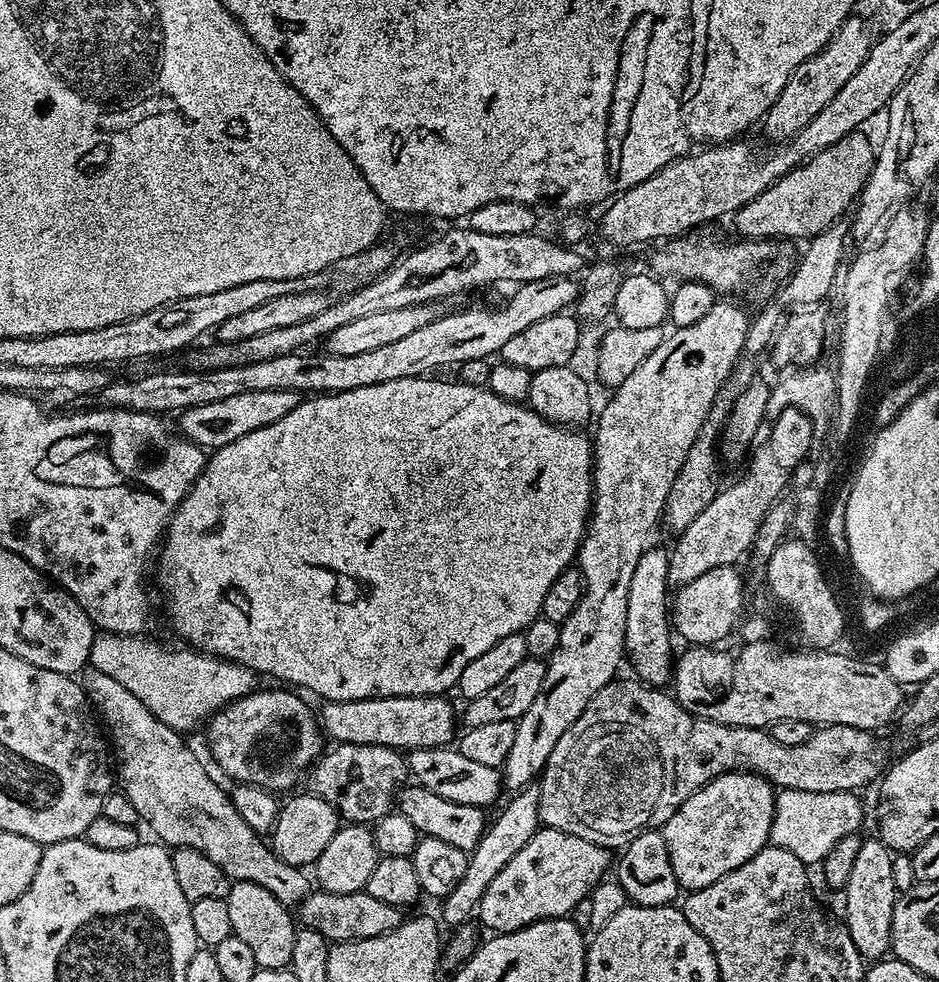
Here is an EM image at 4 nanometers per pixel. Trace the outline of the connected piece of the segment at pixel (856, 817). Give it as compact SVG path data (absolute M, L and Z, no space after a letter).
M781 789L776 795L768 839L771 847L789 850L806 866L819 865L842 838L857 833L864 818L857 793Z

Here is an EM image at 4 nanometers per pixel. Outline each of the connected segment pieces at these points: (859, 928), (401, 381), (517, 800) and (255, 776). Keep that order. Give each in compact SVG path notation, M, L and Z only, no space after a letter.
M879 838L865 839L858 850L858 858L854 858L854 870L850 870L848 884L842 889L843 923L848 926L854 946L868 962L887 957L892 946L892 915L898 895L891 866L893 857Z
M398 378L374 386L362 386L353 392L334 392L301 399L299 406L290 410L286 418L278 418L278 422L262 426L262 430L254 430L254 434L246 434L246 438L230 442L230 446L217 448L207 457L204 473L192 483L192 489L184 495L184 500L176 508L166 529L166 539L158 552L160 588L164 591L164 604L168 607L173 630L184 639L181 641L187 647L204 652L208 656L218 656L221 660L232 660L261 677L273 676L276 680L285 680L288 683L285 685L305 693L313 692L314 695L321 696L321 701L324 702L369 700L379 696L444 696L451 688L453 691L459 685L462 670L466 670L466 666L470 666L470 662L474 662L478 654L486 654L486 650L490 650L494 642L502 642L502 638L523 633L525 628L529 628L538 619L547 592L554 586L555 580L577 559L580 543L584 540L584 529L588 527L588 517L592 511L593 441L589 437L587 440L580 433L583 431L569 430L567 427L543 420L524 404L514 404L498 398L487 386L474 387L463 382L451 384L448 380L432 379L436 378Z
M529 786L521 788L515 793L516 796L500 812L500 817L496 821L489 823L484 831L478 846L468 857L468 869L466 874L462 874L462 882L454 886L454 890L449 896L443 897L444 920L445 925L459 926L469 923L477 915L478 905L482 894L486 894L486 886L494 882L494 874L534 838L534 834L540 831L542 825L540 822L540 790L539 787Z
M254 690L250 692L247 696L238 698L234 702L230 702L224 708L220 709L219 712L215 712L212 719L207 721L206 729L208 728L208 748L212 751L212 756L216 759L216 764L229 776L230 779L236 780L237 785L240 786L251 786L253 788L263 788L266 792L271 792L273 794L281 794L287 788L292 788L296 783L301 780L302 777L311 769L312 765L317 763L322 756L322 748L320 752L320 740L322 741L322 729L320 727L320 722L317 713L312 712L312 708L303 700L305 697L303 695L297 694L292 690L284 690L288 692L260 692L261 690Z

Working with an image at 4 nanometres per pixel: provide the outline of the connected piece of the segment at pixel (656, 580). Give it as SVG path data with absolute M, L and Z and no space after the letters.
M650 546L638 560L627 594L626 634L624 649L628 662L632 662L637 679L652 687L665 687L674 674L676 653L672 646L674 636L670 625L669 551Z

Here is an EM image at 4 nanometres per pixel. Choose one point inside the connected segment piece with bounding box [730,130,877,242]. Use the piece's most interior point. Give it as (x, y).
(806, 201)

